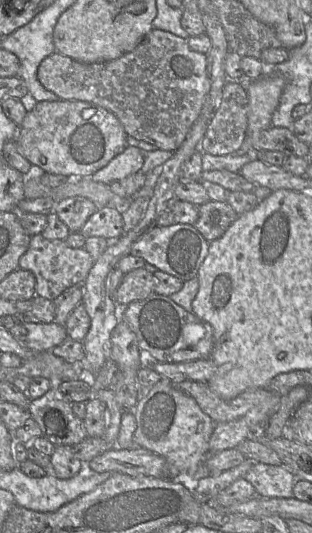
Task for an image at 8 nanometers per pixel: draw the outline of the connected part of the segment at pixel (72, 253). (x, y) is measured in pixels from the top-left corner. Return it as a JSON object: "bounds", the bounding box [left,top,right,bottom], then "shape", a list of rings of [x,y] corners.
{"bounds":[19,234,93,300],"shape":[[[36,234],[31,236],[27,251],[19,259],[19,268],[34,274],[37,296],[54,300],[69,287],[83,284],[93,263],[84,247],[71,248],[65,240],[48,240],[41,234]]]}

